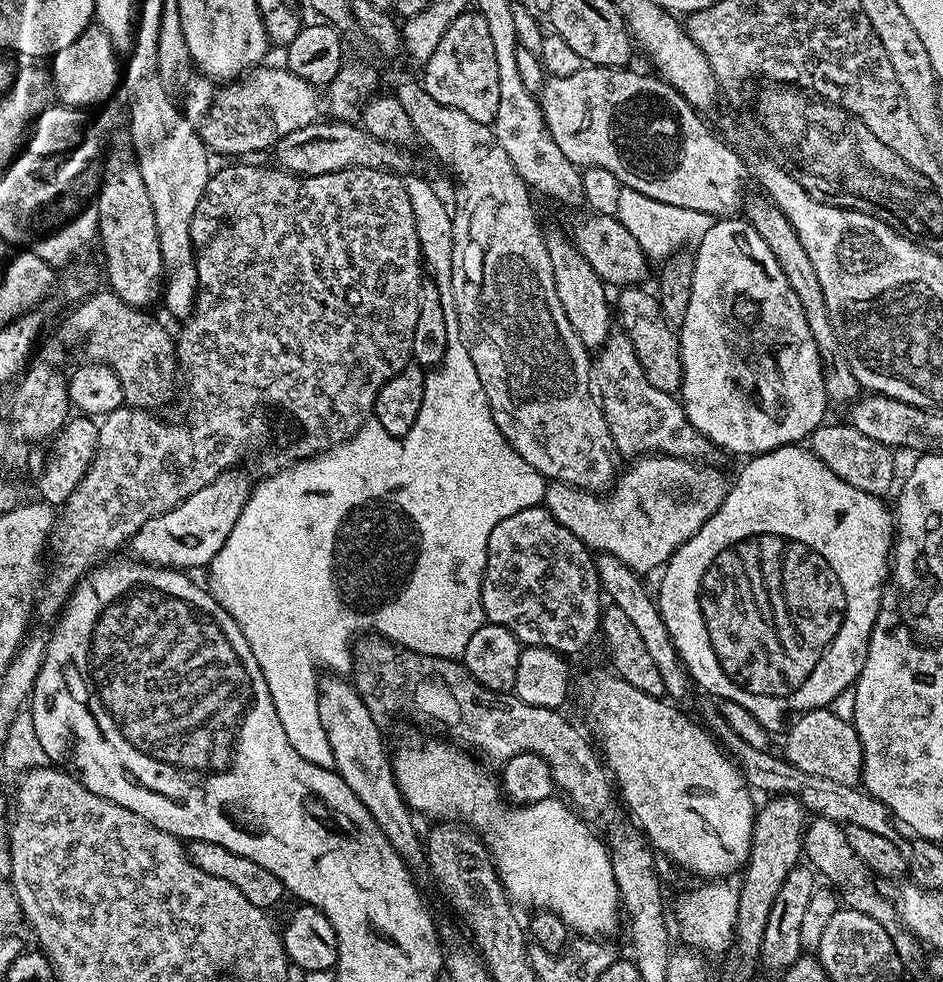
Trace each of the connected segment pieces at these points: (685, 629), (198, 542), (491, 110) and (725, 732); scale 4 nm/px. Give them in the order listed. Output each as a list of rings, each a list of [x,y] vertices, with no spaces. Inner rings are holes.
[[[787,444],[785,448],[775,448],[773,452],[761,452],[753,455],[752,460],[740,472],[740,477],[727,489],[727,496],[719,509],[694,535],[689,538],[662,568],[664,577],[660,580],[660,590],[656,592],[656,603],[663,618],[668,634],[672,636],[673,646],[682,656],[684,668],[692,664],[692,650],[688,635],[692,632],[692,586],[698,585],[698,614],[702,614],[702,626],[706,628],[706,644],[718,654],[718,670],[728,674],[728,682],[734,684],[740,692],[759,698],[784,700],[784,708],[789,714],[811,712],[814,708],[828,708],[836,696],[842,694],[847,687],[855,685],[860,676],[862,666],[868,657],[868,640],[877,627],[876,615],[880,612],[880,591],[884,588],[884,579],[890,576],[890,549],[894,544],[894,516],[884,509],[884,500],[879,496],[864,493],[852,485],[848,485],[841,477],[819,459],[815,451],[804,449],[804,446]],[[756,548],[776,548],[776,556],[772,556],[772,568],[776,568],[776,586],[772,586],[770,600],[756,600],[756,584],[764,584],[764,576],[760,576],[760,552]]]
[[[233,466],[227,472],[218,474],[214,482],[202,486],[198,494],[190,494],[175,512],[158,514],[150,518],[132,535],[130,547],[137,561],[157,568],[202,569],[222,550],[234,522],[242,514],[246,502],[252,497],[254,480],[247,476],[243,467]]]
[[[469,10],[454,18],[450,30],[442,34],[442,42],[438,42],[437,49],[423,65],[422,83],[425,92],[429,92],[439,104],[470,114],[474,122],[491,125],[498,114],[499,69],[500,61],[495,57],[486,18],[477,10]]]
[[[722,724],[719,727],[718,732],[721,736],[719,739],[725,753],[737,764],[744,775],[745,783],[751,789],[768,792],[766,794],[770,796],[783,793],[795,795],[803,802],[805,811],[809,813],[819,814],[821,817],[839,824],[852,824],[866,828],[866,830],[876,832],[898,845],[903,843],[902,836],[898,832],[899,827],[891,820],[888,808],[881,800],[870,796],[867,791],[849,784],[838,783],[833,777],[814,775],[812,772],[798,770],[783,757],[770,754],[771,751],[750,746],[748,742],[740,739],[728,725]]]

